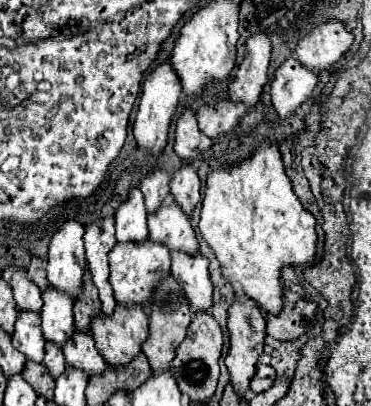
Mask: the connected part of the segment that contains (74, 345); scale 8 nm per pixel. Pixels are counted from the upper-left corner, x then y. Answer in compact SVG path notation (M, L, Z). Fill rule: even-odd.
M76 332L66 346L62 348L66 364L74 366L76 370L82 370L88 378L102 374L102 370L106 370L106 362L100 358L96 346L94 346L94 338L90 334L82 334Z

